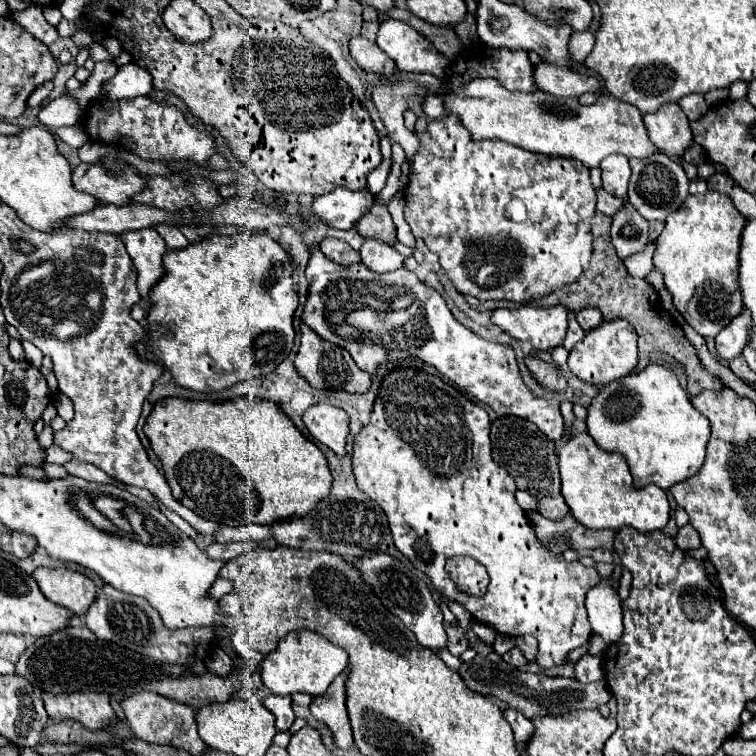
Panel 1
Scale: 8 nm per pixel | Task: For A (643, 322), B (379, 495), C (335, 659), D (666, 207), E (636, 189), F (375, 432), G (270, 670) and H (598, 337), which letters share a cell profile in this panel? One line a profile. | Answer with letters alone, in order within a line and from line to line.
A
B F
C G
D E
H

